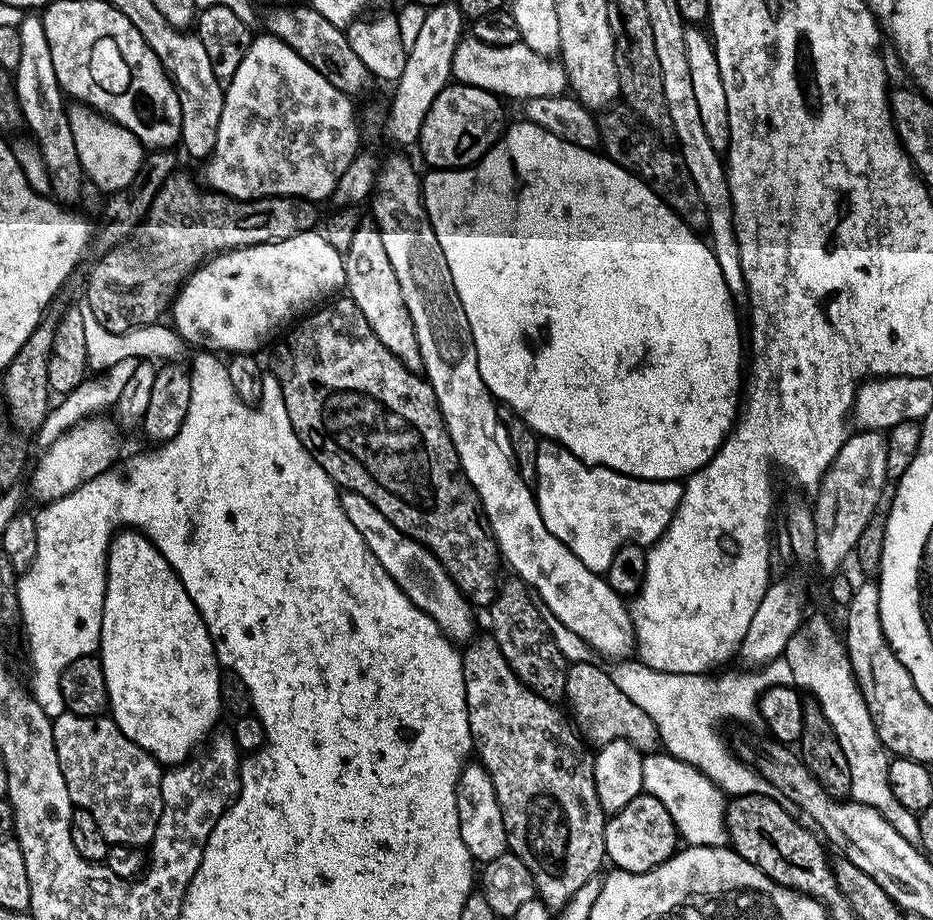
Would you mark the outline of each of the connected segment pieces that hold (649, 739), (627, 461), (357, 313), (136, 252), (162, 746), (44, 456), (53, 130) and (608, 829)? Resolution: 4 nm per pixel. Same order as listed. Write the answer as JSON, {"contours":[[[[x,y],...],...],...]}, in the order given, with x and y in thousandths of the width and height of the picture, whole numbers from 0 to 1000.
{"contours":[[[[639,720],[614,721],[610,725],[605,755],[607,765],[613,768],[612,782],[631,810],[644,811],[659,803],[669,803],[689,820],[708,816],[705,790],[687,768],[675,763],[667,750],[662,750],[653,732],[647,726],[643,727]]],[[[557,128],[557,129],[554,129],[554,132],[555,132],[555,133],[554,133],[554,135],[549,135],[549,134],[546,134],[546,135],[544,135],[544,136],[543,136],[543,139],[542,139],[542,142],[541,142],[541,143],[540,143],[540,145],[539,145],[539,147],[537,147],[537,149],[536,149],[536,151],[535,151],[535,152],[533,152],[533,154],[532,154],[532,157],[531,157],[531,159],[529,159],[529,160],[527,160],[527,162],[526,162],[526,163],[525,163],[525,164],[524,164],[524,165],[523,165],[523,166],[522,166],[522,167],[521,167],[521,168],[519,168],[519,170],[518,170],[518,171],[517,171],[517,173],[516,173],[516,174],[513,174],[513,175],[512,175],[512,176],[511,176],[511,178],[507,178],[507,179],[506,179],[506,182],[505,182],[505,183],[487,183],[487,184],[483,184],[483,185],[463,185],[463,186],[460,186],[460,187],[459,187],[459,188],[458,188],[458,189],[459,189],[459,190],[460,190],[460,191],[459,191],[459,192],[458,192],[458,191],[457,191],[457,190],[456,190],[456,191],[454,191],[454,192],[453,192],[453,196],[452,196],[452,208],[453,208],[453,211],[454,211],[454,226],[456,226],[456,227],[457,227],[457,228],[458,228],[458,229],[459,229],[459,236],[460,236],[460,237],[461,237],[461,241],[462,241],[462,242],[463,242],[463,249],[464,249],[464,250],[465,250],[465,254],[466,254],[466,255],[467,255],[467,258],[468,258],[468,259],[469,259],[469,267],[474,267],[474,276],[478,276],[478,289],[482,289],[482,302],[483,302],[483,303],[484,303],[484,305],[486,305],[486,307],[487,307],[487,315],[491,315],[491,324],[495,324],[495,337],[499,337],[499,346],[501,346],[501,347],[502,347],[502,349],[503,349],[503,350],[504,350],[504,363],[508,363],[508,380],[509,380],[509,382],[510,382],[510,384],[511,384],[511,385],[512,385],[512,407],[517,407],[517,415],[518,415],[518,416],[519,416],[519,418],[521,418],[521,420],[522,420],[522,422],[523,422],[523,426],[524,426],[524,427],[525,427],[525,429],[527,429],[527,434],[528,434],[528,435],[531,435],[531,436],[533,436],[533,437],[535,437],[535,438],[536,438],[536,439],[537,439],[537,440],[539,440],[539,442],[542,442],[542,443],[546,443],[546,445],[547,445],[547,446],[551,446],[551,447],[552,447],[552,448],[554,448],[554,450],[556,450],[556,451],[557,451],[557,452],[558,452],[558,454],[561,454],[561,457],[562,457],[562,458],[563,458],[563,459],[564,459],[564,463],[568,463],[568,464],[569,464],[569,465],[571,465],[571,467],[572,467],[572,468],[574,468],[574,472],[576,472],[576,475],[579,475],[579,476],[582,476],[582,477],[585,477],[585,478],[594,478],[594,479],[596,479],[596,482],[597,482],[597,483],[601,483],[601,484],[602,484],[602,486],[605,486],[605,487],[606,487],[606,488],[607,488],[607,489],[611,489],[611,493],[615,493],[615,495],[616,495],[616,496],[618,496],[618,498],[621,498],[621,500],[624,500],[624,501],[626,501],[626,503],[627,503],[627,504],[632,504],[632,505],[636,505],[636,507],[642,507],[642,508],[644,508],[644,509],[653,509],[653,510],[654,510],[654,511],[658,511],[658,512],[659,512],[659,513],[666,513],[666,514],[667,514],[667,515],[671,515],[671,516],[672,516],[672,517],[678,517],[678,518],[680,518],[680,520],[684,520],[684,521],[685,521],[685,522],[729,522],[729,521],[730,521],[730,520],[736,520],[736,518],[738,518],[738,517],[741,517],[741,516],[742,516],[742,514],[743,514],[743,513],[747,513],[747,512],[748,512],[748,510],[750,510],[750,509],[751,509],[751,508],[752,508],[752,507],[757,507],[757,502],[761,502],[761,498],[765,498],[765,493],[766,493],[766,492],[767,492],[767,491],[768,491],[768,489],[770,489],[770,488],[771,488],[771,487],[772,487],[772,486],[773,486],[773,485],[774,485],[774,480],[775,480],[775,479],[776,479],[776,477],[777,477],[777,476],[778,476],[778,475],[779,475],[779,474],[780,474],[780,471],[781,471],[781,470],[783,470],[783,468],[785,468],[785,462],[786,462],[786,461],[788,461],[788,460],[789,460],[789,458],[790,458],[790,455],[791,455],[791,435],[790,435],[790,439],[789,439],[789,429],[791,429],[791,428],[792,428],[792,426],[793,426],[793,429],[794,429],[794,426],[795,426],[795,417],[794,417],[794,422],[793,422],[793,348],[792,348],[792,346],[791,346],[791,345],[789,345],[789,338],[791,338],[791,335],[790,335],[790,332],[789,332],[789,330],[788,330],[788,329],[787,329],[787,327],[786,327],[786,325],[785,325],[785,321],[783,321],[783,320],[782,320],[782,315],[781,315],[781,314],[780,314],[780,312],[779,312],[779,311],[778,311],[778,302],[774,302],[774,292],[772,292],[772,291],[771,291],[771,289],[770,289],[770,280],[765,280],[765,276],[764,276],[764,275],[763,275],[763,271],[762,271],[762,268],[760,268],[760,266],[759,266],[759,265],[758,265],[758,264],[756,264],[756,262],[755,262],[755,261],[753,261],[753,260],[751,260],[751,261],[749,261],[749,262],[748,262],[748,263],[740,263],[740,259],[738,259],[738,257],[736,257],[736,254],[731,254],[731,249],[729,249],[729,239],[725,239],[725,235],[720,235],[720,230],[716,230],[716,226],[712,226],[712,222],[707,222],[707,217],[703,217],[703,213],[699,213],[699,209],[695,209],[695,204],[690,204],[690,200],[682,200],[682,196],[677,196],[677,191],[669,191],[669,187],[665,187],[665,183],[656,183],[656,178],[647,178],[647,174],[639,174],[639,170],[630,170],[630,165],[622,165],[622,161],[613,161],[613,157],[600,157],[600,152],[595,152],[595,149],[596,149],[596,148],[595,148],[595,147],[594,147],[594,146],[592,146],[592,145],[591,145],[591,143],[589,143],[589,141],[585,141],[585,140],[582,140],[582,139],[581,139],[581,137],[577,137],[577,136],[572,136],[572,135],[570,135],[570,134],[569,134],[569,133],[568,133],[568,132],[566,132],[566,130],[564,130],[564,129],[561,129],[561,128]]],[[[357,325],[355,328],[340,334],[333,341],[327,342],[317,354],[318,357],[297,376],[296,384],[292,387],[289,404],[300,417],[302,433],[307,437],[307,450],[311,450],[311,463],[315,467],[315,472],[319,472],[324,485],[368,534],[388,537],[388,541],[401,546],[401,550],[405,550],[405,554],[409,554],[409,559],[414,559],[414,563],[418,563],[418,567],[422,567],[422,572],[427,572],[427,576],[431,576],[431,580],[435,580],[447,587],[448,590],[458,593],[474,611],[474,615],[496,643],[503,657],[511,662],[522,662],[529,654],[534,627],[537,625],[537,623],[535,624],[536,617],[538,618],[536,596],[532,592],[532,586],[525,576],[525,567],[517,554],[517,546],[512,541],[508,528],[504,528],[504,524],[491,502],[487,480],[478,467],[467,429],[458,412],[453,408],[439,403],[431,392],[422,389],[422,385],[418,385],[418,380],[414,380],[414,376],[409,376],[409,372],[405,372],[405,363],[401,363],[401,359],[397,359],[397,350],[392,350],[392,346],[388,346],[388,337],[384,337],[384,333],[378,326]]],[[[185,189],[169,207],[156,238],[147,245],[139,263],[117,270],[94,300],[92,325],[101,345],[116,361],[130,362],[168,351],[181,336],[195,305],[220,280],[248,270],[315,259],[315,254],[335,251],[344,238],[339,227],[342,225],[323,213],[253,217],[193,190]]],[[[129,576],[116,592],[116,632],[105,716],[114,733],[118,780],[173,833],[192,833],[224,803],[236,778],[236,734],[225,689],[191,624],[171,599],[145,576]]],[[[110,451],[95,452],[86,460],[74,465],[58,479],[53,487],[46,488],[42,493],[43,501],[34,513],[34,539],[43,543],[44,549],[51,548],[55,543],[66,541],[93,522],[107,517],[117,512],[124,500],[124,470],[126,465],[119,455],[110,457]]],[[[26,15],[20,26],[24,43],[24,63],[15,76],[17,105],[21,112],[25,134],[30,135],[33,151],[38,153],[53,190],[55,212],[61,218],[81,217],[92,201],[92,192],[84,163],[79,159],[79,148],[75,141],[71,105],[64,99],[64,90],[58,80],[58,67],[54,63],[54,46],[49,46],[49,30],[42,16]]],[[[687,863],[677,872],[672,872],[665,883],[651,888],[647,898],[647,929],[656,935],[661,945],[667,948],[696,948],[710,937],[717,935],[727,924],[727,905],[725,895],[705,872],[705,867]]]]}

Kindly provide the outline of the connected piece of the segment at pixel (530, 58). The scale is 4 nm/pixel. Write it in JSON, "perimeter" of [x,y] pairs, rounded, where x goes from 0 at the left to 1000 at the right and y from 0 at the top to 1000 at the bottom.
{"perimeter":[[[504,37],[489,48],[484,65],[484,79],[494,91],[512,93],[522,100],[531,100],[537,107],[561,111],[564,108],[602,104],[610,99],[609,82],[599,64],[578,61],[563,48],[547,50],[521,50]]]}

